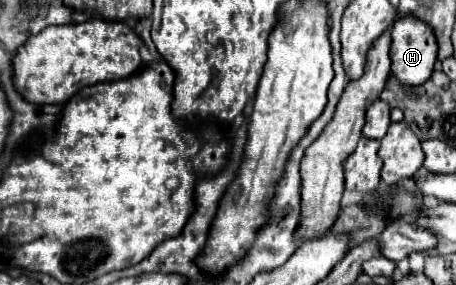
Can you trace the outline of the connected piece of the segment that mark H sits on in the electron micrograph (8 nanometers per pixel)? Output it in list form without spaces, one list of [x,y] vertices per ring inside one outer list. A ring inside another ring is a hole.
[[[402,17],[392,25],[392,47],[390,47],[390,59],[392,59],[392,75],[398,79],[398,83],[402,85],[422,85],[428,81],[428,77],[432,75],[434,63],[436,63],[436,55],[438,55],[438,45],[436,45],[436,37],[432,33],[432,29],[422,23],[416,17]]]

